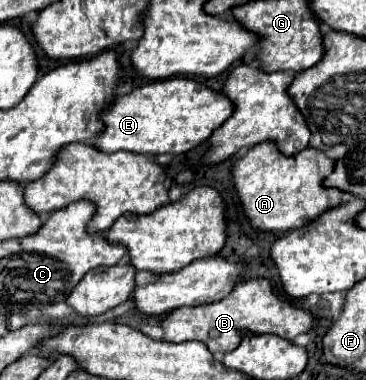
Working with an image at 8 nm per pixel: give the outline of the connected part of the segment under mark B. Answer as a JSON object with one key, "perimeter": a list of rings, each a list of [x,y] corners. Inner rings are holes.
{"perimeter":[[[240,280],[234,284],[232,292],[208,306],[198,306],[192,310],[174,310],[162,320],[164,342],[186,342],[186,340],[200,340],[208,346],[210,352],[232,352],[244,338],[244,334],[276,334],[286,340],[294,340],[298,334],[308,332],[316,326],[316,318],[292,306],[290,302],[278,298],[268,280]]]}

